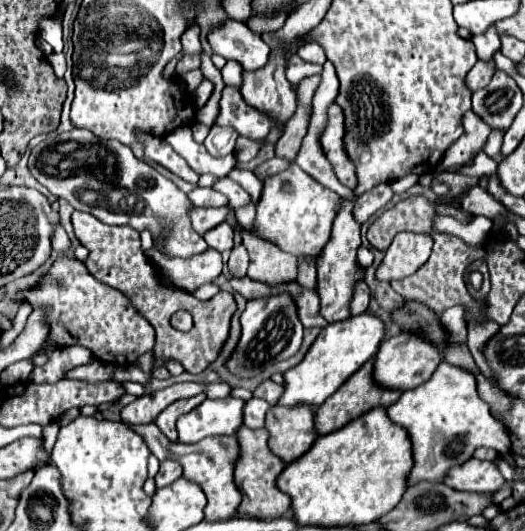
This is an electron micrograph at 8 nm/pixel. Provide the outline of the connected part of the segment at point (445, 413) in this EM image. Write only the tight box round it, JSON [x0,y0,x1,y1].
[387,363,509,487]

